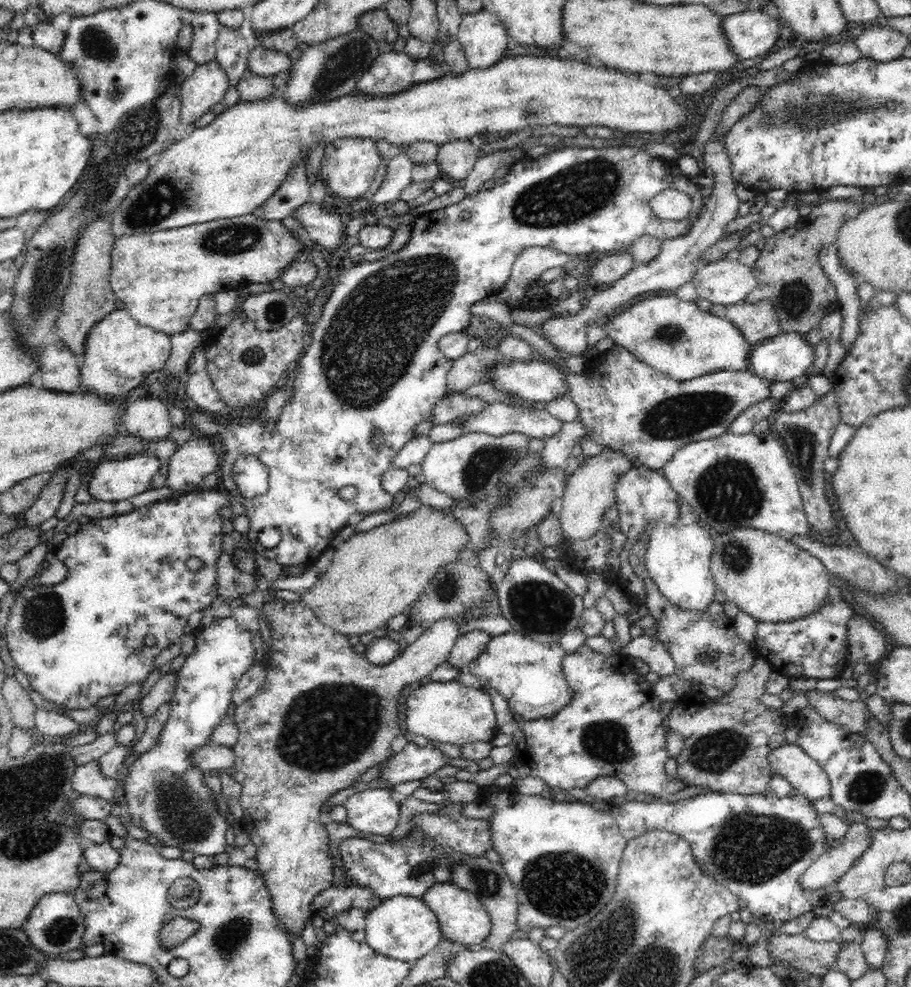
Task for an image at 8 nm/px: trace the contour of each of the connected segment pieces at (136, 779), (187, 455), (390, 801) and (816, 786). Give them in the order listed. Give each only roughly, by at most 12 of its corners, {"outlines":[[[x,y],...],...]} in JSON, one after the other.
{"outlines":[[[233,616],[195,639],[124,778],[136,827],[212,857],[228,826],[192,760],[255,665]],[[194,436],[165,463],[165,486],[176,494],[200,489],[218,470],[218,449]],[[388,786],[352,794],[345,822],[385,838],[400,818]],[[796,743],[769,754],[774,776],[815,801],[831,794],[826,771]]]}

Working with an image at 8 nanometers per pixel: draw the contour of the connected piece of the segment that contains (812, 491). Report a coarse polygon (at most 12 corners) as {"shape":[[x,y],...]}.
{"shape":[[834,390],[770,418],[816,534],[836,528],[824,460],[841,422]]}

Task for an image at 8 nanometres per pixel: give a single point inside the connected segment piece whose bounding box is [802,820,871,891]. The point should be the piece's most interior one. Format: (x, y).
(830, 867)

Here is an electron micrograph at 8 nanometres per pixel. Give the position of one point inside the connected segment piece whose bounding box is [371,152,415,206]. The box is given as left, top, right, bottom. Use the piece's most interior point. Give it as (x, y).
(399, 174)

